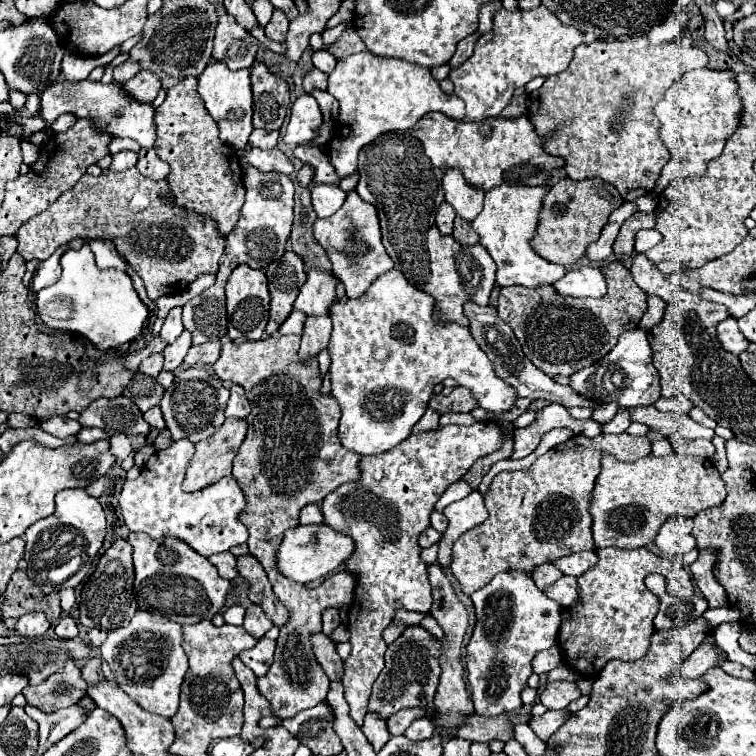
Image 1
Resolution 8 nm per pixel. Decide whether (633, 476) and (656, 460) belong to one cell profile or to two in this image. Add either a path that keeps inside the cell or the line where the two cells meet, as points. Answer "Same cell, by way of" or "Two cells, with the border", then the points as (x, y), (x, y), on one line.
Same cell, by way of (644, 467)

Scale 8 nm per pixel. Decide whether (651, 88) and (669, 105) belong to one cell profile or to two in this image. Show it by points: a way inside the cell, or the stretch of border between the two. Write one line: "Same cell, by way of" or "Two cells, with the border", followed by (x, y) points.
Two cells, with the border (668, 160), (670, 153), (665, 144), (659, 139), (660, 121), (655, 117), (653, 109), (673, 86), (673, 83), (676, 83), (684, 74), (707, 67)

